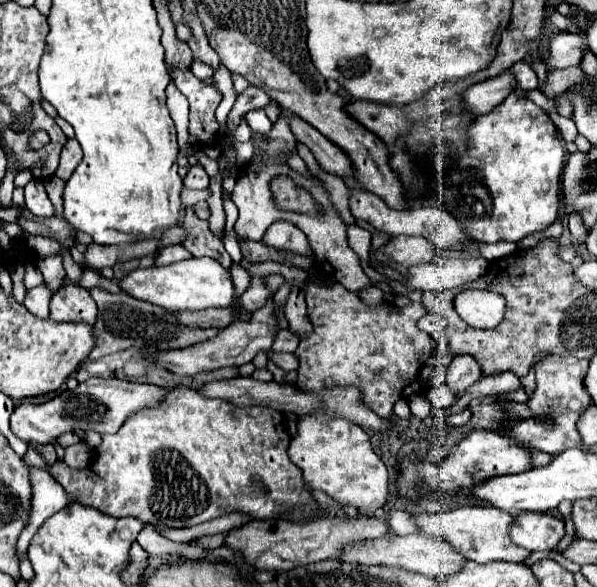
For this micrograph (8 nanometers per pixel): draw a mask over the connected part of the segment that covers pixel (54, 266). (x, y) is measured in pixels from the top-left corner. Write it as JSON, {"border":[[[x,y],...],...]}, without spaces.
{"border":[[[52,254],[52,256],[41,258],[38,262],[38,269],[41,271],[47,287],[56,292],[66,278],[66,272],[62,268],[62,256]]]}

